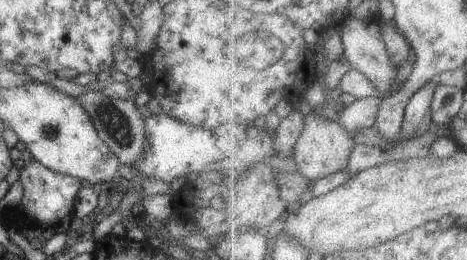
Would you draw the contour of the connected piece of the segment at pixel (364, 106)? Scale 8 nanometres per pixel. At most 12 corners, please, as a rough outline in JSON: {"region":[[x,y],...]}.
{"region":[[382,97],[346,105],[342,124],[352,133],[376,127]]}

